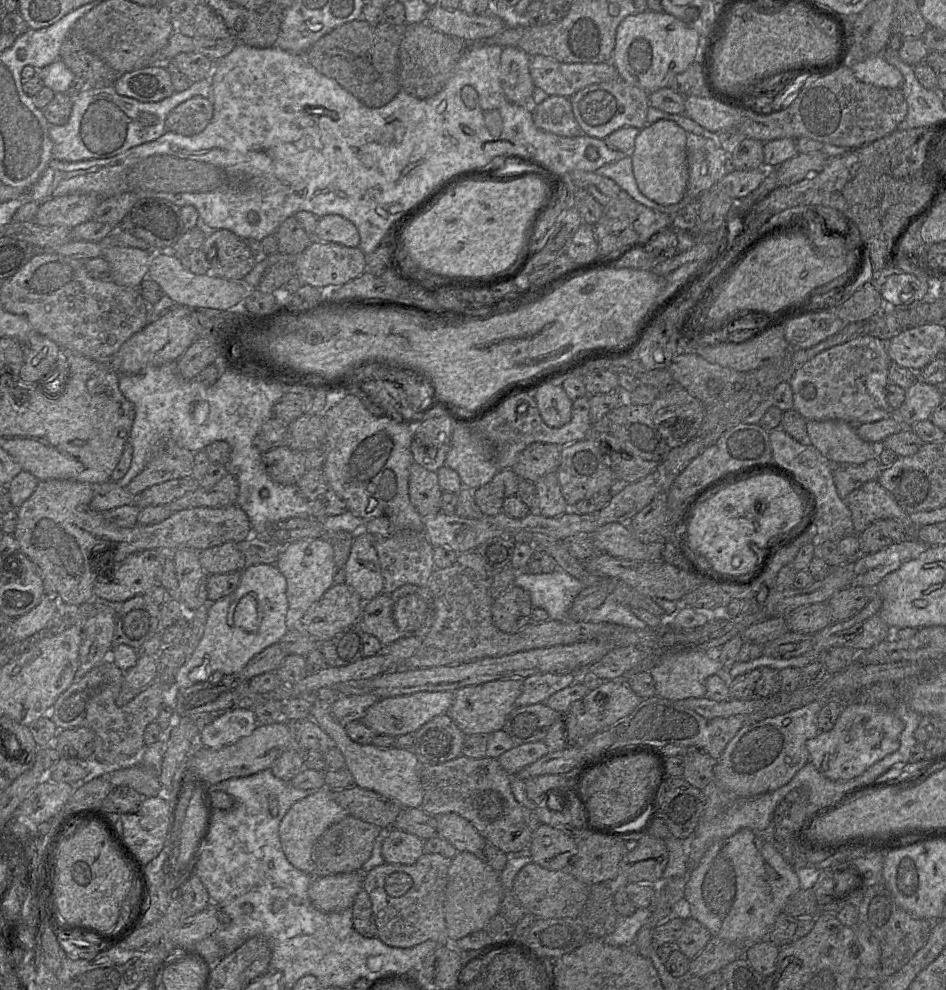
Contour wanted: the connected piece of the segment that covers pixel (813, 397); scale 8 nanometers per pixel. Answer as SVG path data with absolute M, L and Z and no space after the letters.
M859 335L826 349L798 368L790 379L793 409L806 421L842 420L859 425L884 419L892 410L886 399L890 362L886 341L871 335Z

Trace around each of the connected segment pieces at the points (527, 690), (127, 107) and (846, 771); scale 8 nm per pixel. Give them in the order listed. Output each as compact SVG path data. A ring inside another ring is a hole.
M579 672L553 674L538 673L522 680L522 691L515 706L527 706L545 701L555 692L572 685L579 679Z
M210 79L195 82L187 90L174 92L160 102L140 102L119 95L113 85L88 87L74 96L72 113L65 125L49 123L49 136L53 143L52 156L65 162L106 159L154 141L165 133L165 122L169 113L194 96L210 99Z
M865 702L847 703L833 728L806 741L810 761L826 778L845 781L861 775L900 746L904 725L892 709Z

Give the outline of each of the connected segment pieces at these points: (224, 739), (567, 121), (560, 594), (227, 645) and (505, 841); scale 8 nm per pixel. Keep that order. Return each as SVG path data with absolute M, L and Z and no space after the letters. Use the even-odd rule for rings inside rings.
M233 707L217 714L201 729L198 745L219 749L251 735L257 727L252 708Z
M549 96L538 105L531 107L535 125L546 132L563 137L578 137L583 135L573 110L570 97Z
M559 568L541 574L517 571L514 585L529 593L532 607L546 610L549 619L558 621L570 621L570 608L584 588L581 581Z
M258 564L242 570L237 590L209 603L204 635L195 652L177 671L175 683L180 688L187 688L209 681L216 671L225 675L241 674L252 658L279 643L290 630L286 590L286 579L276 564Z
M460 755L443 763L422 766L420 779L423 800L420 808L432 816L456 813L468 820L488 843L507 855L514 855L529 846L533 833L540 823L534 810L526 808L515 799L510 788L511 777L496 758L487 756L470 758Z

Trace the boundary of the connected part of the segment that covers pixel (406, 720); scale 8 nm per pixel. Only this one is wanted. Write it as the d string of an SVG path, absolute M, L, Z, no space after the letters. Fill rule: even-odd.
M416 692L409 695L379 699L370 706L362 722L376 735L388 735L397 737L405 734L413 734L421 726L434 717L448 711L454 701L454 692Z

